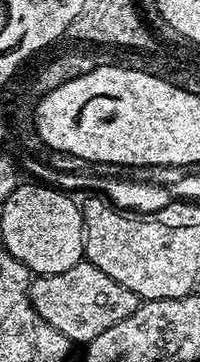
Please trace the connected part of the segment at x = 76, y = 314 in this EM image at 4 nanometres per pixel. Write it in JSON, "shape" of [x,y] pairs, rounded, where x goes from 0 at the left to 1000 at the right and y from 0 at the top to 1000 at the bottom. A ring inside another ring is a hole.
{"shape":[[[435,718],[370,729],[370,740],[330,740],[330,751],[165,765],[140,815],[190,873],[210,873],[250,906],[290,906],[290,917],[310,917],[360,950],[435,950],[470,939],[470,928],[510,928],[530,906],[570,906],[570,895],[630,884],[710,831],[685,812],[650,807],[650,796],[610,796],[590,773],[530,762],[510,740]]]}

